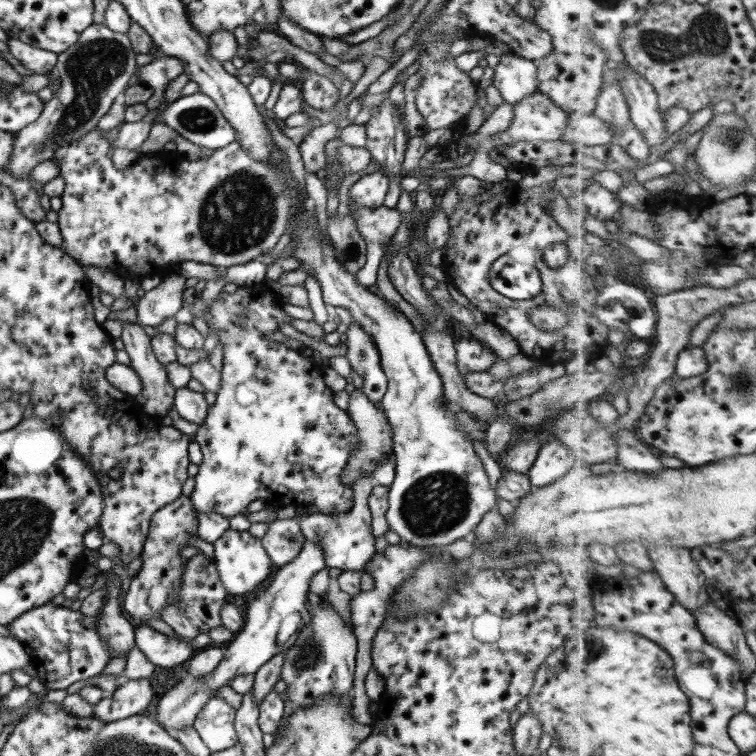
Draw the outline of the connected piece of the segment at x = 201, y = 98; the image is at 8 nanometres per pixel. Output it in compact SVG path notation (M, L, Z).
M200 92L175 100L155 118L154 122L163 122L166 126L178 132L182 138L192 142L192 144L197 144L210 150L224 148L237 140L236 131L220 112L214 100Z

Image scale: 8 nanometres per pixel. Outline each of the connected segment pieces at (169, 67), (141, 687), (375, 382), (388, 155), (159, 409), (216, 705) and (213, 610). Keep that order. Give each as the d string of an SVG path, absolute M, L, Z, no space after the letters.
M160 54L150 64L140 66L139 81L153 88L149 98L150 107L159 107L165 102L166 86L185 70L185 62L176 57Z
M146 678L128 681L116 689L110 698L94 705L92 717L106 723L142 714L152 702L152 684Z
M352 320L346 332L346 358L351 371L362 377L363 393L373 402L380 402L387 391L387 377L375 342Z
M390 94L386 97L379 109L376 109L372 114L369 121L364 124L366 129L366 150L370 151L373 160L378 167L382 169L389 178L389 189L384 199L384 206L396 209L396 203L400 194L402 194L402 187L400 187L400 180L404 174L401 173L402 161L404 160L405 149L407 146L407 134L401 121L401 116L395 107L395 104L390 98Z
M126 322L123 324L120 340L124 343L124 350L129 354L130 368L142 380L142 390L138 400L140 400L140 410L145 416L164 417L173 408L175 399L175 388L168 381L166 366L160 364L154 354L151 337L146 334L142 325Z
M211 698L196 717L193 728L197 730L210 753L227 750L238 743L234 729L236 710L224 698Z
M202 552L189 558L185 564L182 580L179 598L175 602L169 602L162 611L161 618L164 622L173 628L178 637L186 640L196 638L198 634L210 630L221 629L221 608L227 603L229 592L220 580L215 561L208 559Z

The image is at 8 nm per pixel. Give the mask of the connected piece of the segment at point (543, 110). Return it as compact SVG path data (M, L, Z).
M540 91L513 105L513 112L508 129L493 136L497 151L508 143L560 141L569 117Z

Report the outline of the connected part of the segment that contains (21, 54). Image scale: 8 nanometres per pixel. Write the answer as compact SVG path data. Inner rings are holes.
M9 38L8 48L12 56L30 72L30 74L49 74L54 71L57 54L26 44L17 38Z

